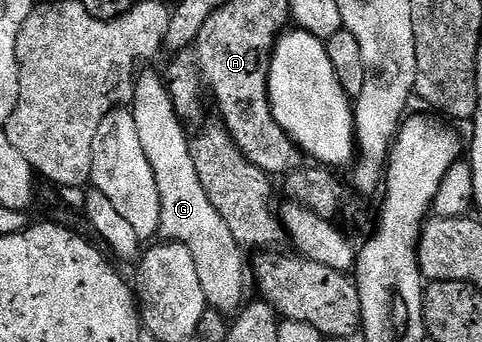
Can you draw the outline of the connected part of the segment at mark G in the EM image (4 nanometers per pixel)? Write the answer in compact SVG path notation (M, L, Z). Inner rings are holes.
M139 72L138 80L134 83L132 112L136 119L136 131L140 131L140 144L144 146L144 155L148 155L148 163L152 163L152 175L156 175L156 187L160 191L159 234L167 242L183 245L192 251L192 260L200 275L200 287L204 287L207 306L227 315L237 314L244 305L242 292L246 289L246 281L248 285L248 265L242 262L244 250L236 243L236 239L232 239L232 231L228 231L228 223L220 219L220 211L212 207L212 199L204 195L204 183L200 183L200 175L196 175L191 138L186 138L182 130L184 122L174 109L174 100L170 97L170 90L161 72Z

